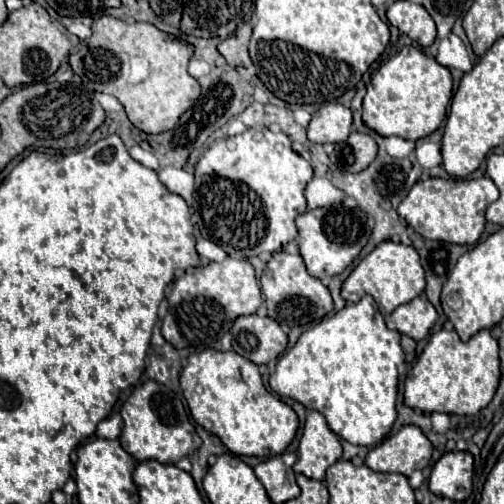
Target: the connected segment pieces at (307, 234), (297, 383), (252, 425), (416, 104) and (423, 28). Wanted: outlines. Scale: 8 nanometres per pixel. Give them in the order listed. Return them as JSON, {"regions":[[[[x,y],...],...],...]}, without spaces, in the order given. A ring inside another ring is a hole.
{"regions":[[[[345,205],[305,211],[301,217],[297,217],[297,229],[299,229],[297,239],[299,239],[301,257],[309,273],[317,279],[339,275],[341,271],[345,271],[371,239],[367,213],[363,213],[361,209],[347,209]]],[[[365,295],[359,303],[345,305],[335,315],[321,319],[319,325],[311,325],[304,331],[295,347],[287,349],[279,357],[269,385],[281,397],[291,397],[303,403],[307,409],[317,409],[319,413],[323,413],[329,427],[345,441],[353,445],[373,447],[385,439],[397,419],[397,367],[403,361],[405,355],[401,349],[401,333],[391,331],[385,325],[385,319],[377,309],[375,299]]],[[[205,349],[203,353],[189,355],[187,387],[183,369],[181,389],[189,403],[193,419],[209,433],[217,435],[223,445],[235,455],[279,455],[297,435],[297,413],[279,397],[269,393],[261,381],[259,367],[253,361],[237,355],[235,351]]],[[[409,45],[409,47],[403,47],[397,55],[393,55],[387,63],[383,63],[375,73],[375,77],[371,79],[371,87],[367,89],[367,95],[363,99],[363,123],[383,137],[397,135],[409,141],[417,141],[431,135],[443,123],[451,97],[453,97],[451,71],[439,65],[433,57],[425,55],[421,49]]],[[[395,1],[387,9],[387,19],[391,25],[395,25],[401,33],[409,35],[421,47],[429,47],[435,41],[435,21],[423,5],[415,5],[411,1]]]]}

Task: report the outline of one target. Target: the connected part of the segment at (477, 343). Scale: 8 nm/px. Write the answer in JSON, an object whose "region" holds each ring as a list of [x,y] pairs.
{"region":[[[441,329],[435,335],[431,335],[425,351],[419,355],[417,363],[413,365],[411,373],[405,379],[405,405],[413,409],[421,409],[423,413],[457,413],[457,415],[475,415],[479,413],[495,395],[497,383],[499,383],[499,343],[493,339],[489,329],[483,329],[475,333],[469,341],[461,341],[455,329]]]}

